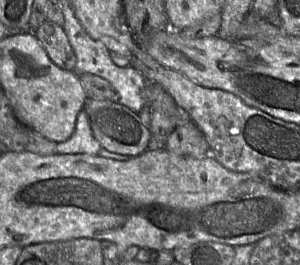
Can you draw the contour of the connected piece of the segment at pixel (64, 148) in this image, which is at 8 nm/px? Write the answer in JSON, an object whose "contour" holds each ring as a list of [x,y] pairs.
{"contour":[[[83,110],[78,114],[72,136],[64,142],[57,143],[56,152],[59,154],[99,155],[118,161],[127,161],[131,158],[128,155],[113,153],[102,148],[93,136],[88,115]]]}

